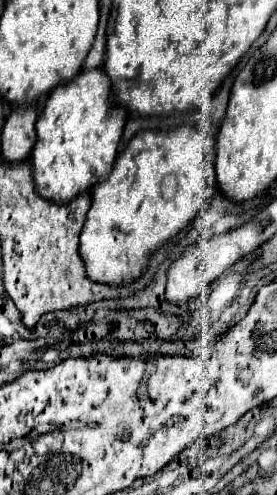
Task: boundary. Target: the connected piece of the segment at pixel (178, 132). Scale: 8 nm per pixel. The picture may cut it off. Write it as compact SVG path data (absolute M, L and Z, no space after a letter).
M177 126L173 130L145 130L145 132L139 132L131 138L131 142L127 144L127 148L117 156L111 172L107 174L105 180L101 180L93 190L91 190L91 210L87 212L87 220L85 220L85 226L83 226L83 232L81 232L81 246L79 246L79 254L87 266L87 276L95 282L101 282L101 284L123 284L123 282L131 282L135 280L143 266L147 264L149 260L149 254L153 250L157 250L167 238L171 238L173 234L177 234L181 228L185 228L197 214L203 206L207 206L212 201L211 196L215 194L217 190L217 180L215 176L215 138L193 128L193 126Z

